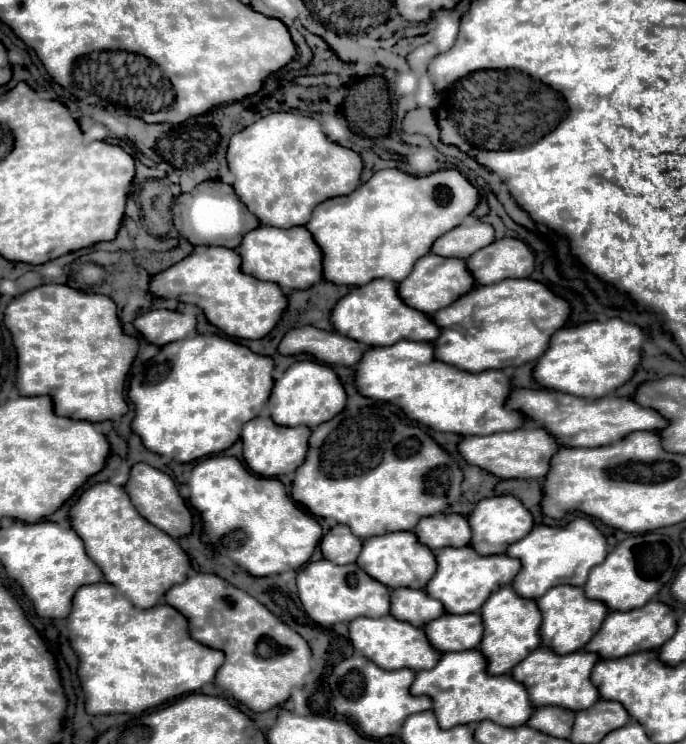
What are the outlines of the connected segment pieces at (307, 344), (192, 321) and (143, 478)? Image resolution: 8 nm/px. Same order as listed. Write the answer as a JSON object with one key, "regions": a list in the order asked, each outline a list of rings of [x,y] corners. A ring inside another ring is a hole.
{"regions":[[[[302,326],[302,328],[292,328],[284,334],[284,338],[278,344],[278,352],[284,356],[310,354],[322,364],[354,366],[360,360],[364,348],[358,342],[338,332],[326,332],[314,326]]],[[[150,310],[134,320],[134,328],[156,346],[164,346],[174,340],[182,340],[196,332],[196,316],[192,312]]],[[[134,464],[130,468],[130,478],[124,484],[126,494],[130,496],[130,502],[134,504],[134,508],[138,510],[138,514],[148,520],[150,524],[154,524],[156,528],[164,530],[166,534],[170,534],[172,538],[190,534],[192,530],[192,514],[188,510],[188,506],[184,504],[182,496],[178,494],[172,478],[148,464]]]]}

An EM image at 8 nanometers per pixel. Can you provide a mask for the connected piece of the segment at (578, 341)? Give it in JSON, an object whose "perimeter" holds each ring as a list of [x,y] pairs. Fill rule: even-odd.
{"perimeter":[[[610,318],[606,322],[586,322],[580,326],[564,326],[550,338],[546,352],[532,368],[532,378],[548,390],[580,398],[606,396],[632,378],[640,362],[642,342],[644,332],[620,318]]]}

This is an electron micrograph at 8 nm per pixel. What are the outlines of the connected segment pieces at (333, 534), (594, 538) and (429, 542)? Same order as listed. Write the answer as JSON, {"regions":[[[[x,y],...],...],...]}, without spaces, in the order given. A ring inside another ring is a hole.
{"regions":[[[[340,524],[322,536],[320,550],[322,556],[332,564],[352,564],[362,550],[362,540],[356,538],[348,526]]],[[[574,518],[564,526],[534,526],[522,540],[510,544],[506,556],[520,560],[520,572],[512,580],[512,588],[520,598],[538,600],[554,586],[584,586],[590,570],[608,554],[604,534],[586,518]]],[[[434,514],[428,518],[422,518],[414,534],[420,544],[428,546],[430,550],[438,548],[460,548],[470,542],[470,526],[466,516],[460,514]]]]}

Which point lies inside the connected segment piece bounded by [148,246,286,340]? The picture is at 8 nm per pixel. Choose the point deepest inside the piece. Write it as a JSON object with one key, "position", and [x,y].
{"position":[210,279]}

